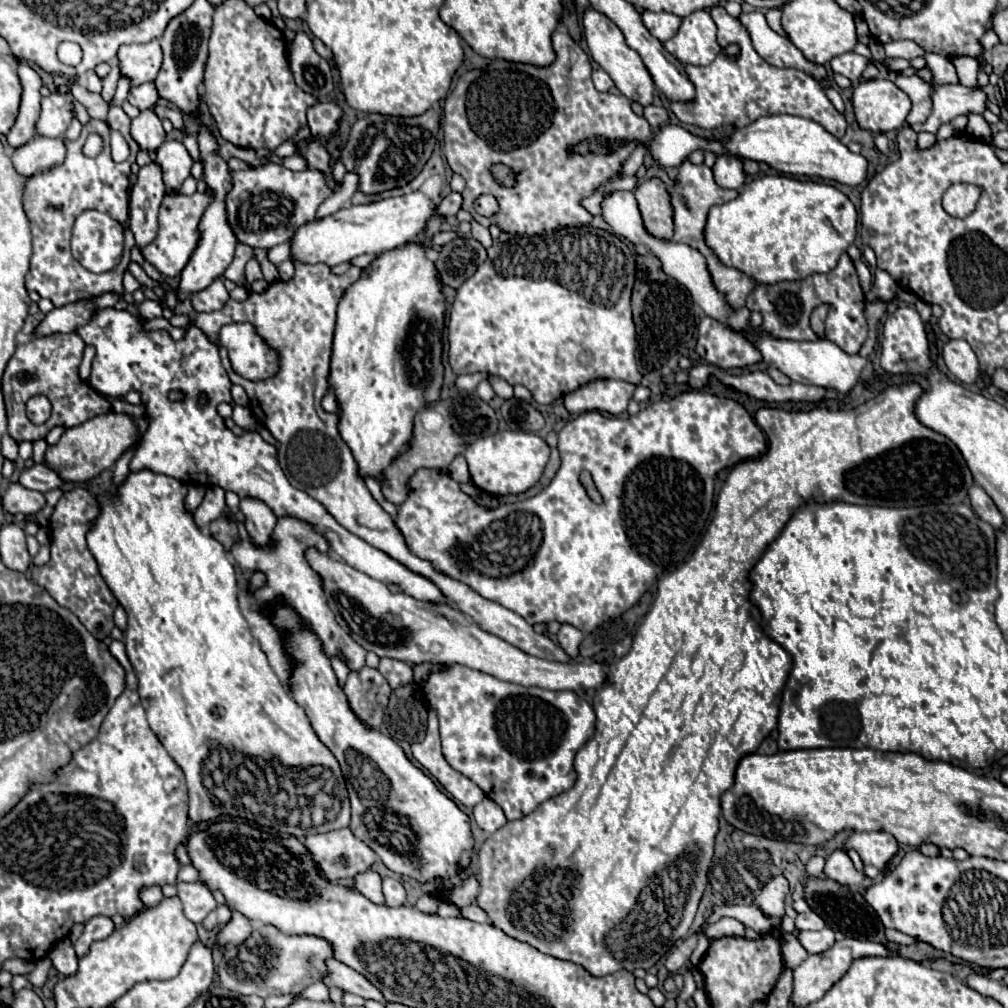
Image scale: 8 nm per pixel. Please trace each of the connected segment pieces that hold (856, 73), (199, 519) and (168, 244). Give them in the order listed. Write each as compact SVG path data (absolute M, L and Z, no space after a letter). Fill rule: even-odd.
M845 52L845 54L835 56L831 60L833 72L837 72L841 76L847 76L853 82L853 86L861 80L861 74L863 74L863 70L865 70L867 64L869 64L869 60L863 58L863 56L859 56L859 54L855 54L855 52Z
M209 488L201 506L193 512L193 518L197 522L197 526L207 526L209 522L217 520L223 514L225 508L225 490L223 488Z
M171 192L163 198L161 210L159 210L159 232L157 238L147 244L145 248L141 248L143 258L153 264L165 278L173 278L179 276L181 270L185 268L191 252L195 250L195 244L199 240L199 232L197 232L197 224L199 224L199 216L203 214L203 210L207 208L207 204L211 202L211 194L199 194L195 192L193 196L185 196L181 192Z

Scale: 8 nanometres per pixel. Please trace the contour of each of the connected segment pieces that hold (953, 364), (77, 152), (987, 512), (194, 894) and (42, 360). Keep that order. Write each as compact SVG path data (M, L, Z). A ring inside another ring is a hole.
M949 340L943 346L943 358L953 376L963 384L975 384L979 378L979 362L965 340Z
M109 108L107 120L95 120L91 118L77 140L65 140L67 146L67 158L63 164L55 166L53 170L47 170L43 176L31 176L25 182L23 190L23 208L31 222L31 234L33 234L33 256L31 256L31 268L25 276L27 290L39 292L41 298L49 298L55 308L63 308L67 304L79 302L83 298L95 296L95 294L123 294L123 272L129 266L129 254L125 254L119 268L113 268L105 274L93 274L85 270L79 262L75 262L71 254L71 230L77 214L85 210L105 210L111 214L111 218L119 222L127 222L129 218L129 174L131 164L135 162L135 156L139 152L137 142L129 134L131 118L123 112L123 108ZM111 130L117 130L123 134L131 148L131 156L117 164L111 160L109 152L109 136ZM87 134L99 134L103 138L103 150L97 158L83 156L81 148L87 140Z
M973 484L969 488L969 500L971 500L971 508L979 514L981 520L985 520L987 524L991 524L993 528L1001 528L1003 526L1003 516L997 510L997 506L993 504L993 500L989 498L989 494L979 488L977 484Z
M179 882L177 896L183 904L185 916L193 924L199 924L217 906L211 890L201 882Z
M73 332L71 334L49 334L49 336L33 338L31 342L17 346L3 374L3 394L5 394L5 408L7 408L7 420L9 420L7 432L13 440L35 442L39 438L45 438L47 432L57 424L63 424L67 428L79 426L87 422L89 418L107 414L111 410L111 404L105 396L99 396L99 392L95 392L91 386L79 380L77 370L83 358L83 350L85 350L83 340ZM37 394L47 396L53 406L51 418L41 426L31 424L29 418L25 416L27 400Z

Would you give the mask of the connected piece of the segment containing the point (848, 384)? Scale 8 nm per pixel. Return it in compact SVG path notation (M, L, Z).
M747 334L751 342L757 344L757 348L763 354L763 362L771 368L781 370L785 376L789 376L793 382L801 384L815 384L821 388L831 388L835 392L851 392L857 382L863 366L867 364L861 356L851 356L845 350L841 350L835 342L827 338L819 338L815 342L793 342L793 340L775 340L771 336L751 336Z

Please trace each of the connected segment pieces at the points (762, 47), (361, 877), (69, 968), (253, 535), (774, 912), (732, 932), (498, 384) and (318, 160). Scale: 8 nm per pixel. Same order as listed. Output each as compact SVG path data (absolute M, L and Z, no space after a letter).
M743 12L739 16L739 22L749 32L757 54L769 64L779 68L803 70L811 74L815 80L825 78L825 68L817 64L807 64L807 60L803 60L803 54L785 36L779 36L767 26L767 20L761 12L747 12L747 14Z
M365 870L353 876L355 888L369 898L373 904L383 904L383 892L381 892L381 876L375 870Z
M69 938L57 942L57 944L49 950L47 956L51 958L51 962L53 962L53 966L57 968L59 974L63 974L63 976L75 974L75 970L77 970L77 954L73 952L73 946L71 946Z
M251 496L241 498L239 510L245 516L245 528L249 532L249 538L253 540L253 544L259 544L259 546L267 544L269 534L277 522L277 516L273 514L273 510L265 502L251 498Z
M783 876L771 878L761 892L755 896L753 906L757 906L765 916L783 920L785 916L785 898L789 894L789 882Z
M721 918L717 924L707 928L707 938L715 940L719 936L745 936L745 928L735 918Z
M491 376L489 382L491 382L495 394L497 394L501 400L511 400L511 398L513 398L513 386L509 386L505 380L499 380L499 378Z
M311 142L311 144L303 150L303 156L307 158L309 168L317 168L317 170L321 170L321 172L327 172L327 170L329 170L329 154L327 154L325 146Z

